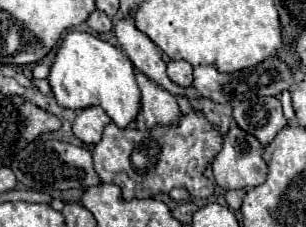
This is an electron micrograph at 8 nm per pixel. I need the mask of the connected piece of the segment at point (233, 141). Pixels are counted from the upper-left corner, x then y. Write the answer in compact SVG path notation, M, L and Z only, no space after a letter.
M233 122L225 134L221 152L213 160L215 182L225 190L263 184L267 180L267 164L261 150L261 142Z

